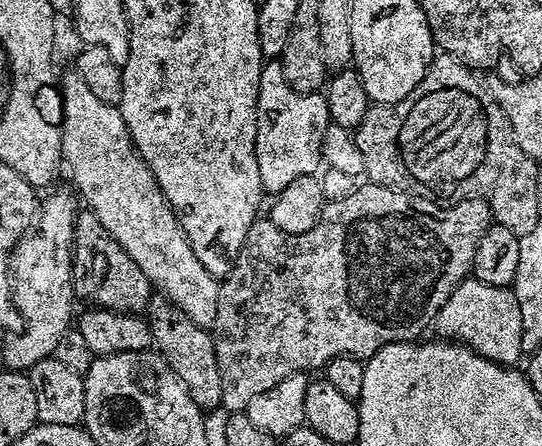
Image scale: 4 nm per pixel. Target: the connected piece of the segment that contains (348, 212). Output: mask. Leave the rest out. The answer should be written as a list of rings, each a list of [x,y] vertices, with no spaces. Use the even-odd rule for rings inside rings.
[[[365,183],[366,185],[359,184],[354,188],[351,193],[344,195],[340,199],[335,201],[326,201],[322,207],[322,214],[320,219],[312,226],[312,228],[306,233],[300,235],[292,235],[291,233],[285,233],[280,231],[280,227],[276,227],[269,219],[259,219],[252,223],[252,227],[248,227],[248,235],[244,239],[244,243],[240,247],[238,252],[238,258],[234,260],[234,266],[232,271],[218,286],[218,306],[216,307],[216,323],[212,330],[212,336],[214,339],[214,350],[216,351],[216,363],[220,367],[220,383],[222,384],[222,404],[221,408],[225,409],[227,414],[241,413],[246,408],[246,404],[255,395],[260,395],[260,391],[268,391],[268,387],[276,387],[276,383],[280,383],[280,379],[284,379],[288,375],[293,373],[306,373],[311,371],[310,369],[321,370],[329,361],[336,359],[337,357],[356,357],[359,359],[368,359],[376,351],[380,351],[380,347],[385,345],[391,345],[397,341],[416,341],[423,336],[422,333],[425,329],[431,328],[435,315],[440,311],[440,307],[444,307],[444,303],[448,299],[448,295],[452,295],[452,291],[456,291],[456,287],[462,281],[467,280],[471,276],[474,268],[474,255],[476,253],[476,247],[480,243],[480,239],[484,235],[484,231],[490,228],[492,224],[492,218],[490,216],[489,207],[483,203],[480,199],[464,199],[463,201],[456,201],[448,203],[444,210],[434,209],[432,205],[426,204],[424,201],[413,201],[410,193],[401,193],[398,189],[389,189],[387,185],[375,185],[373,183]]]

